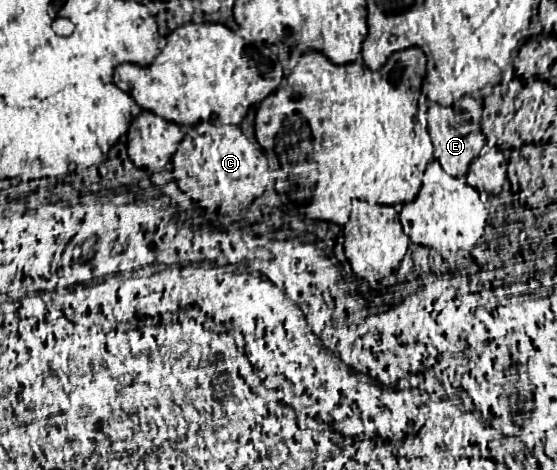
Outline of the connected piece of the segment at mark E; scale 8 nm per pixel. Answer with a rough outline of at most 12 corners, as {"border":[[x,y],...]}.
{"border":[[462,96],[432,104],[432,154],[456,178],[466,176],[484,140],[482,104]]}

